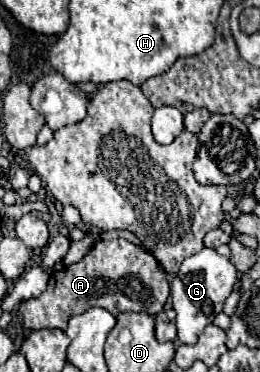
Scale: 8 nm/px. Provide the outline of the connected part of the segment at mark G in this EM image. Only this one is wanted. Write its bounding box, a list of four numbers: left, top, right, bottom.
[171,247,237,345]

